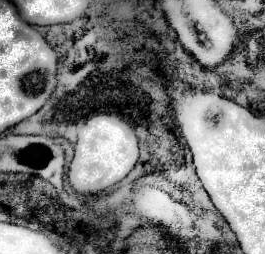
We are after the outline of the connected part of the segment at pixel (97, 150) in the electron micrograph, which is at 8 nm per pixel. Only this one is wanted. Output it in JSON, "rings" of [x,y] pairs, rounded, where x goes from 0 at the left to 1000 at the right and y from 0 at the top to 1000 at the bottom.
{"rings":[[[358,449],[298,512],[283,614],[260,646],[260,685],[253,685],[260,724],[298,764],[321,772],[374,764],[419,740],[426,724],[457,717],[502,669],[517,622],[525,622],[525,575],[502,504],[442,449]]]}

